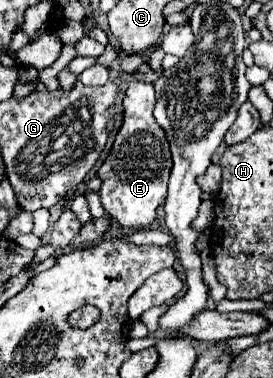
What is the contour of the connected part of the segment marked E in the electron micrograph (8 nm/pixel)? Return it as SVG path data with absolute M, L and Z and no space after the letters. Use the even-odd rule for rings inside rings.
M131 80L127 94L123 98L125 118L123 126L115 138L115 144L99 170L103 186L99 190L103 208L111 218L127 228L145 228L155 220L155 210L165 202L169 172L171 172L171 152L163 128L153 118L155 90L153 84Z

